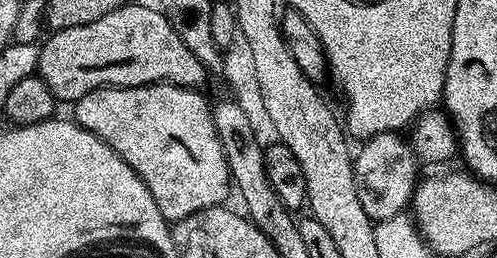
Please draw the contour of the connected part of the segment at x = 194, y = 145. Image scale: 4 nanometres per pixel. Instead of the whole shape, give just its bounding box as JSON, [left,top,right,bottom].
[73,84,232,222]

